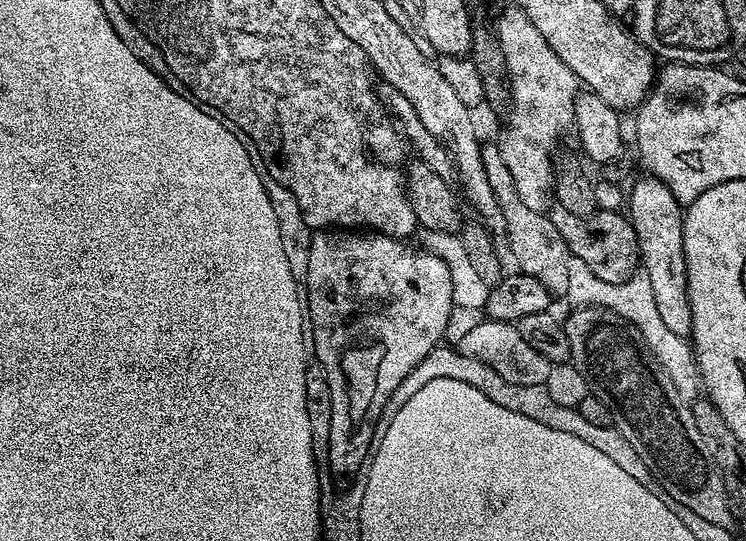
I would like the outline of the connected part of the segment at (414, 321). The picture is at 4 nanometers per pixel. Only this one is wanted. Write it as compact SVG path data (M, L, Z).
M320 230L308 241L308 265L304 283L308 289L310 315L314 318L314 329L318 333L318 342L321 346L320 361L326 362L330 386L334 389L334 402L338 410L336 440L342 448L346 446L358 448L358 442L366 440L366 432L376 416L376 411L382 412L394 390L398 390L398 386L418 366L418 362L422 362L422 358L426 358L444 340L446 322L453 307L450 270L442 258L416 246L411 248L410 245L411 243L371 230Z

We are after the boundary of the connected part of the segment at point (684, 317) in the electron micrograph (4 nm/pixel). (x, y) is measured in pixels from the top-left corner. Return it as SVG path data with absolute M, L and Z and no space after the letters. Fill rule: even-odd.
M647 174L633 186L632 192L626 196L626 215L634 226L634 234L638 238L640 263L642 271L648 276L654 292L654 303L658 306L658 314L662 323L674 334L688 338L692 334L692 315L690 314L690 298L688 297L688 279L686 278L686 254L684 253L684 213L685 209L674 198L674 194L658 178Z

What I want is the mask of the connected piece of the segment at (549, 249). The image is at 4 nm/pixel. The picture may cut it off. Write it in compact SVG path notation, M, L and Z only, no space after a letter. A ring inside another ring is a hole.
M485 143L481 147L482 166L486 166L486 178L490 181L490 190L494 190L494 198L502 210L504 219L503 235L508 236L508 248L516 259L515 266L521 273L532 275L551 293L553 297L567 297L569 285L569 263L573 255L568 251L566 242L558 230L556 220L551 215L530 210L522 197L518 195L518 189L514 187L514 178L510 178L510 170L502 159L499 143Z

